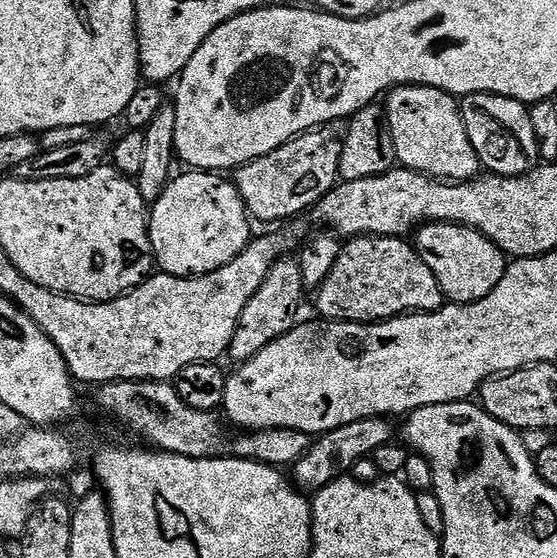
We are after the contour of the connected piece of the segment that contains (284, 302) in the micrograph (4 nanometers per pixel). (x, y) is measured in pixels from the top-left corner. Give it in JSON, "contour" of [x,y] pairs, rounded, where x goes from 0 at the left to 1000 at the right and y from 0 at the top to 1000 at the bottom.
{"contour":[[[535,462],[499,464],[490,475],[490,482],[483,482],[483,496],[476,496],[476,504],[469,504],[469,518],[461,518],[461,525],[454,525],[447,547],[440,547],[440,556],[433,559],[411,624],[413,642],[422,642],[424,652],[447,647],[454,640],[461,640],[461,633],[469,633],[469,625],[476,625],[476,618],[497,611],[497,604],[504,604],[530,588],[533,573],[539,570],[539,566],[535,568],[537,548],[544,543],[544,527],[548,527],[548,516]]]}

